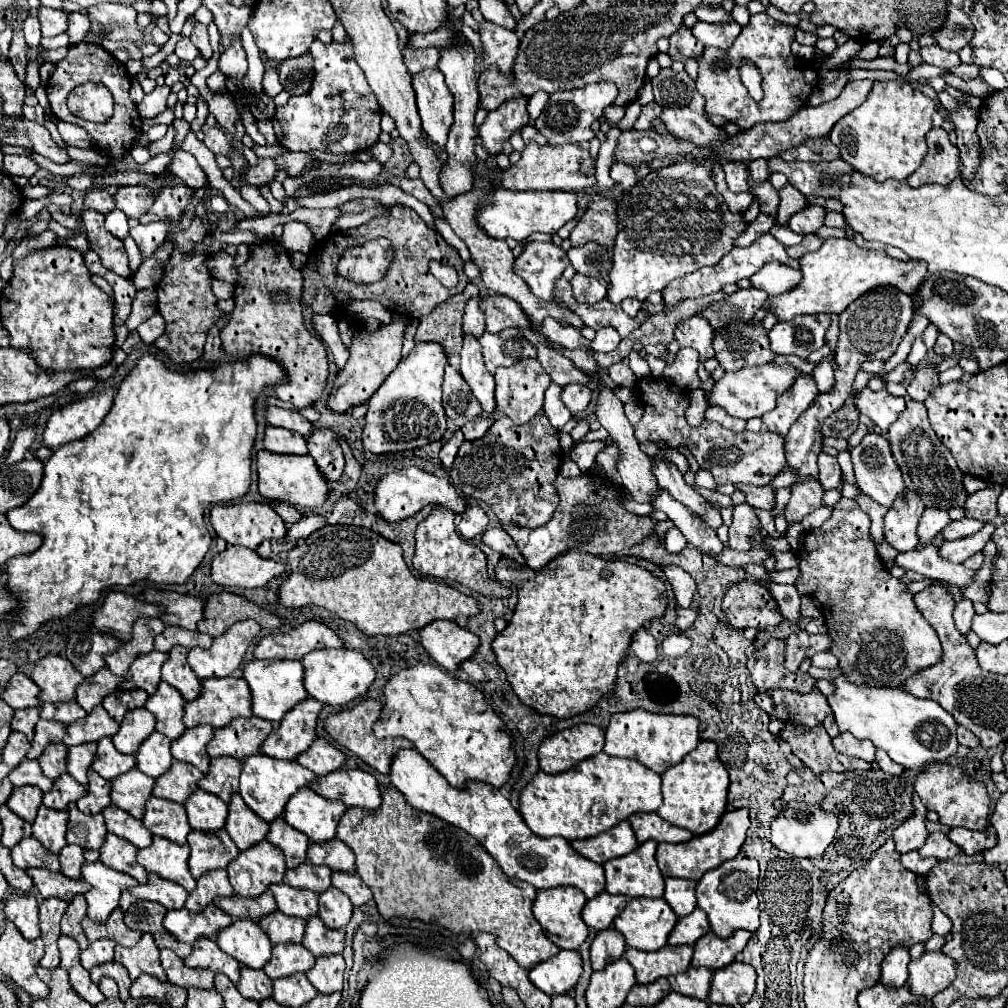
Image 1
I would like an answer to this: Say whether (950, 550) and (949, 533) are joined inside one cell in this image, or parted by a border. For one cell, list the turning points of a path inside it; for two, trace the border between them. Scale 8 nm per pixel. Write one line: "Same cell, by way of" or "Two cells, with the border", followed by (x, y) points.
Two cells, with the border (945, 540), (955, 541), (956, 539), (963, 539), (966, 537), (970, 537), (970, 535), (973, 535), (974, 533), (979, 533), (983, 529), (985, 522)

